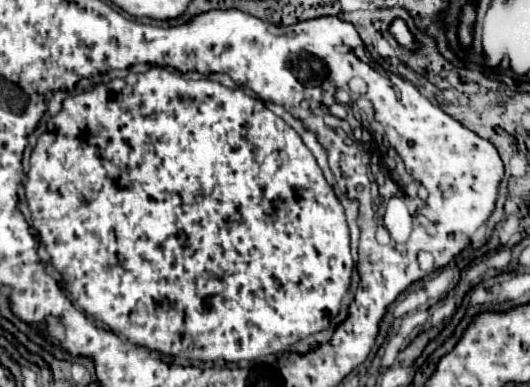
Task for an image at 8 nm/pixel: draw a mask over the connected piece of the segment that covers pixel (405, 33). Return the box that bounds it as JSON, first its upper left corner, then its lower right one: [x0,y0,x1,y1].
[389,19,419,49]

